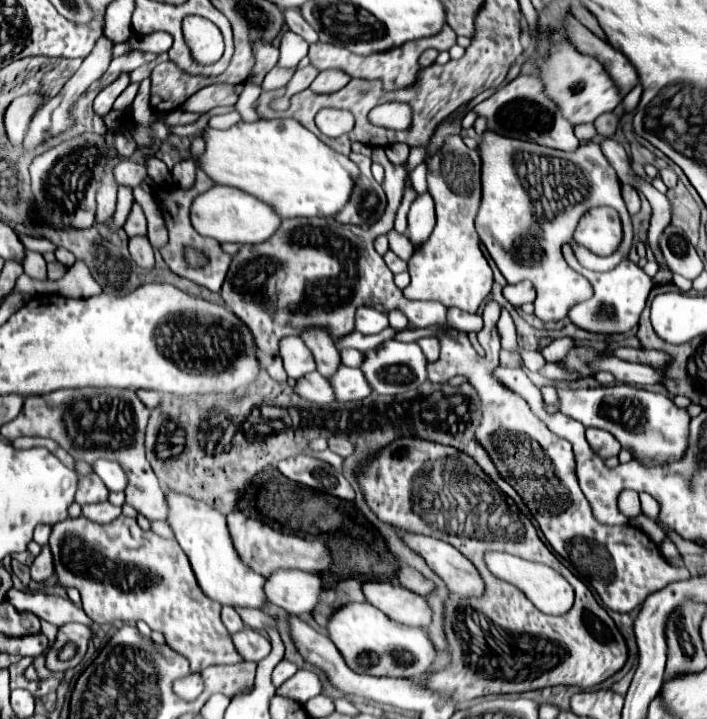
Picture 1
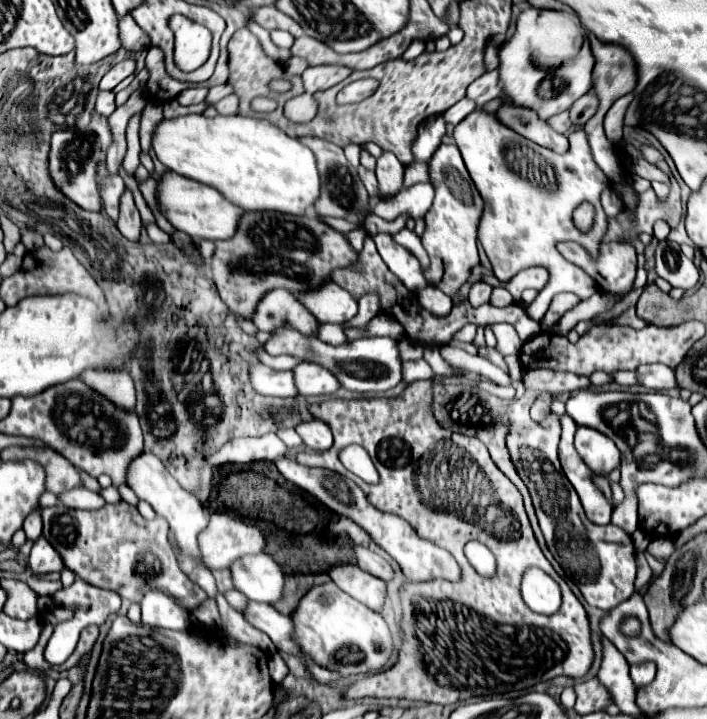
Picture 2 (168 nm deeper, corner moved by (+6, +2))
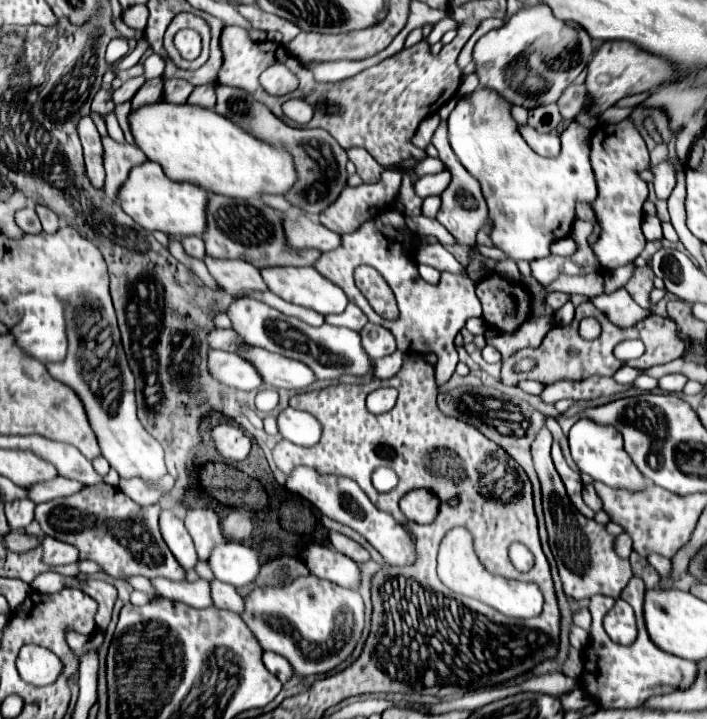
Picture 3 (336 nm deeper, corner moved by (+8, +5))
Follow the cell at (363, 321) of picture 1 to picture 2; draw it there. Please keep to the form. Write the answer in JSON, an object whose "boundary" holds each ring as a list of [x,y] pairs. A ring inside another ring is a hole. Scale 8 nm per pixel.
{"boundary":[[[335,283],[321,287],[317,295],[297,295],[297,299],[301,299],[301,303],[325,323],[347,323],[357,315],[357,301],[353,295]]]}

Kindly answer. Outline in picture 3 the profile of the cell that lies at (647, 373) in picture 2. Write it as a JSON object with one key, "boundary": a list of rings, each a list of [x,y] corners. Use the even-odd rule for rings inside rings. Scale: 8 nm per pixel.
{"boundary":[[[669,374],[669,376],[659,378],[659,388],[669,394],[679,394],[685,384],[687,384],[687,376],[683,374]]]}

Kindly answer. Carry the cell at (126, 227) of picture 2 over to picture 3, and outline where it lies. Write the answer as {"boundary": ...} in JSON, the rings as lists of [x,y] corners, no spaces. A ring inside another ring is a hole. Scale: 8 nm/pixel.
{"boundary":[[[111,136],[101,138],[103,144],[103,164],[107,172],[105,180],[105,194],[117,202],[117,192],[123,180],[127,178],[127,172],[135,166],[147,160],[147,156],[129,142],[115,142]]]}

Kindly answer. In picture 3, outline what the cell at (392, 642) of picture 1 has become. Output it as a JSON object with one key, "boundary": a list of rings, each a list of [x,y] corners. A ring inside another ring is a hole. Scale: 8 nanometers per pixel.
{"boundary":[[[311,574],[299,576],[283,588],[255,588],[243,598],[243,602],[245,610],[239,616],[251,628],[259,646],[285,656],[301,676],[315,676],[333,670],[353,652],[363,632],[363,600],[359,592]]]}

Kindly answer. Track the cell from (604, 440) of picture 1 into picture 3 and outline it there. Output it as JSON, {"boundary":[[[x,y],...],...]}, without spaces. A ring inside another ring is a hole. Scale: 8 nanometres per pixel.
{"boundary":[[[579,418],[569,432],[569,446],[571,446],[571,456],[581,474],[589,474],[593,480],[629,492],[643,492],[647,488],[645,476],[635,468],[633,460],[623,450],[621,432],[615,430],[613,426],[595,424],[591,418]]]}

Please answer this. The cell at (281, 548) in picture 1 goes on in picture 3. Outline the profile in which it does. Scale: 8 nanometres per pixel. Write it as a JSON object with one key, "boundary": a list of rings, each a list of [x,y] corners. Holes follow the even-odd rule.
{"boundary":[[[211,508],[187,510],[183,516],[183,522],[193,538],[199,560],[207,560],[207,556],[211,554],[211,548],[215,544],[221,544],[223,540],[227,540],[221,532],[219,516]]]}

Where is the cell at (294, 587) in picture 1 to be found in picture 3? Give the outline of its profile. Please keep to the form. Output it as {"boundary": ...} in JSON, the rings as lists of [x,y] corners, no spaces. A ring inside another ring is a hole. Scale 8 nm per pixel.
{"boundary":[[[229,540],[213,548],[209,556],[209,568],[213,570],[215,578],[237,588],[255,580],[261,564],[255,550],[235,540]]]}

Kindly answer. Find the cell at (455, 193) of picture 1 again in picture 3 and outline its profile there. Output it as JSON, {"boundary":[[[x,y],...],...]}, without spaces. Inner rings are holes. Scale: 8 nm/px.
{"boundary":[[[441,120],[435,134],[433,134],[433,146],[439,150],[439,158],[443,160],[445,168],[453,174],[453,180],[451,184],[447,186],[447,190],[441,194],[443,198],[443,204],[437,212],[437,220],[457,238],[457,244],[461,246],[475,246],[475,234],[487,224],[489,216],[487,216],[487,204],[485,204],[485,198],[481,194],[481,188],[479,188],[479,182],[461,166],[461,162],[457,160],[455,152],[451,150],[451,144],[449,144],[449,138],[447,138],[447,120]]]}

